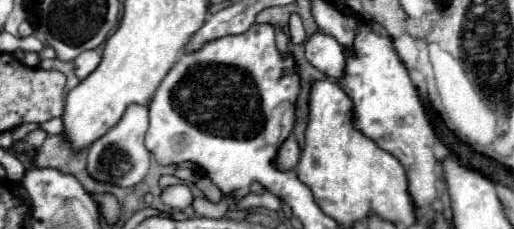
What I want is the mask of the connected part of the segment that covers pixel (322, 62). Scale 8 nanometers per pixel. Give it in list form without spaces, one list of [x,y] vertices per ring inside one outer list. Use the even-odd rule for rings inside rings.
[[[316,31],[306,39],[306,59],[332,79],[340,79],[346,65],[344,47],[324,31]]]

